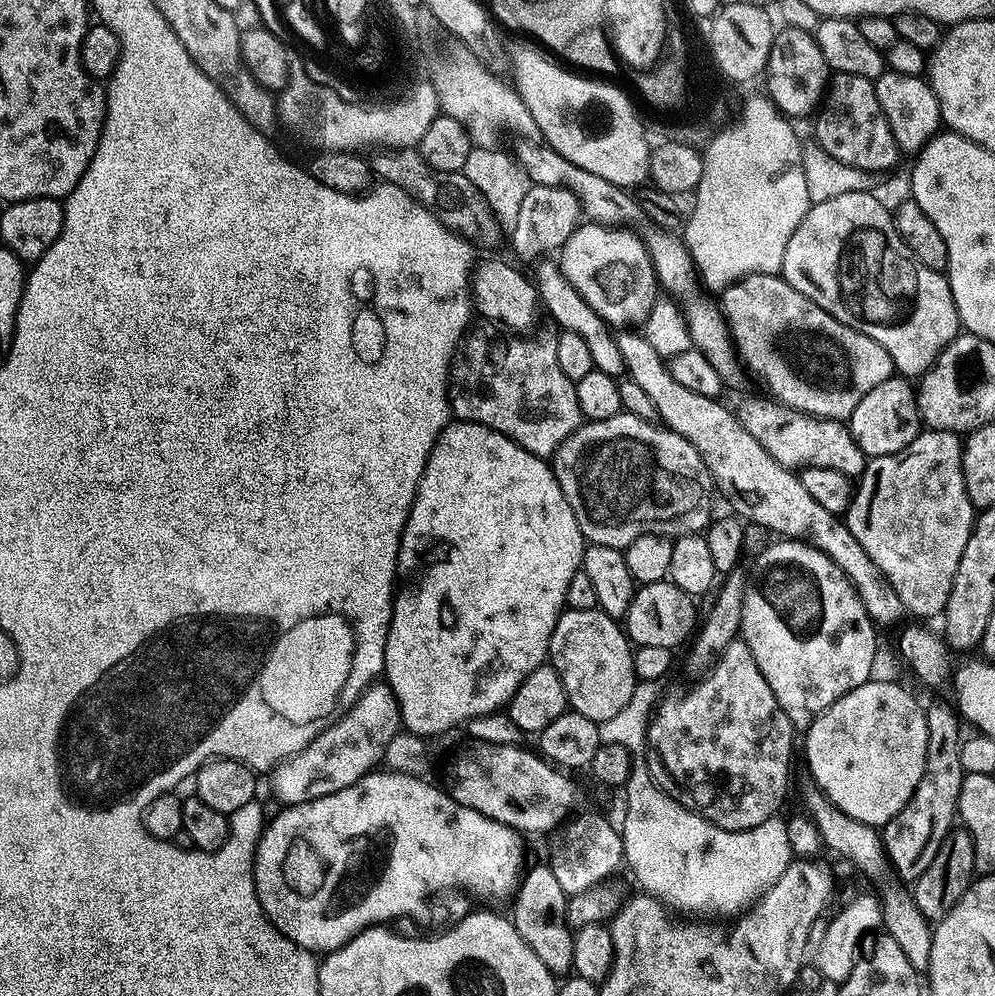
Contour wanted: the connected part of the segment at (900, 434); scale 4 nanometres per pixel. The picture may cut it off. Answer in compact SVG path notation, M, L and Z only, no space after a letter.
M893 376L882 382L882 386L874 386L874 390L870 390L870 394L866 394L854 407L846 423L854 442L864 451L865 457L897 453L908 446L922 428L913 385L905 377Z

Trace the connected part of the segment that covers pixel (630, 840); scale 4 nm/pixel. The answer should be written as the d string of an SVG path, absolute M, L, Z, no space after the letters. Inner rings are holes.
M644 762L633 763L622 794L628 807L622 829L627 867L632 867L637 882L644 887L641 889L663 900L669 909L685 908L688 914L739 913L774 887L792 865L787 823L780 821L779 815L750 830L722 830L669 796L652 779Z

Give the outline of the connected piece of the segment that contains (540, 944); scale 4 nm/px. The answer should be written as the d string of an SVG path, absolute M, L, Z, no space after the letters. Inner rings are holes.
M547 863L536 864L527 872L528 869L515 889L516 905L510 911L512 925L518 930L522 942L526 942L526 946L530 946L530 950L542 958L550 971L554 974L568 972L574 958L574 934L566 919L569 897L564 895L562 886L558 886L558 878L554 878L554 870Z

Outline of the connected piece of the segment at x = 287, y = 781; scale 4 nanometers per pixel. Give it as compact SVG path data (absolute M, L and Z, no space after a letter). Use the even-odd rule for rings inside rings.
M377 683L357 700L356 705L340 721L311 740L298 755L276 766L270 779L277 798L281 800L279 803L284 806L301 804L357 784L377 767L376 762L378 764L383 759L386 746L390 746L401 728L396 695L387 683Z

